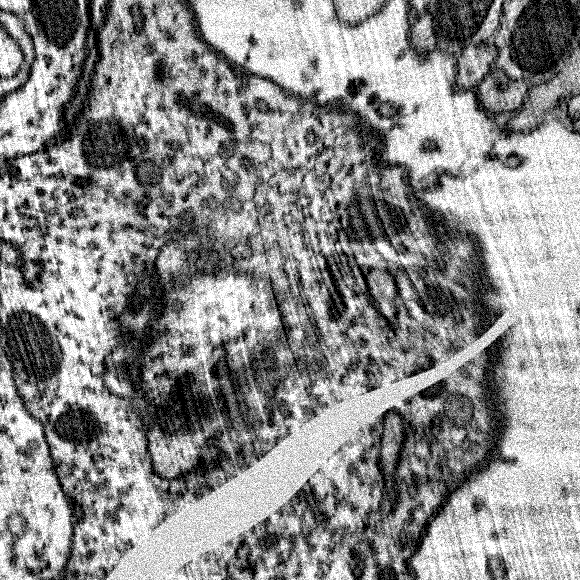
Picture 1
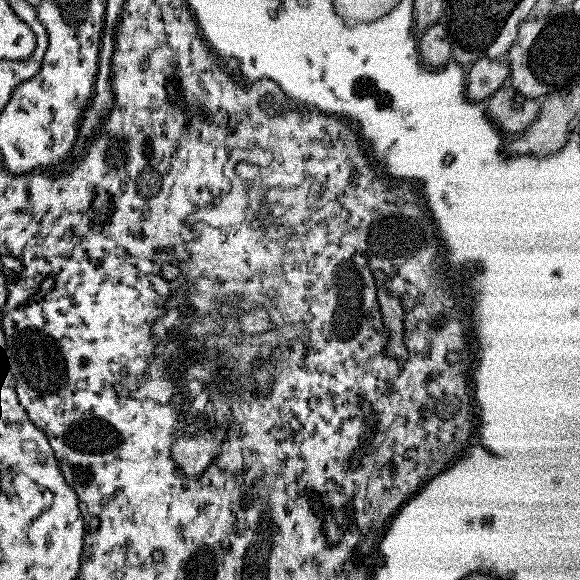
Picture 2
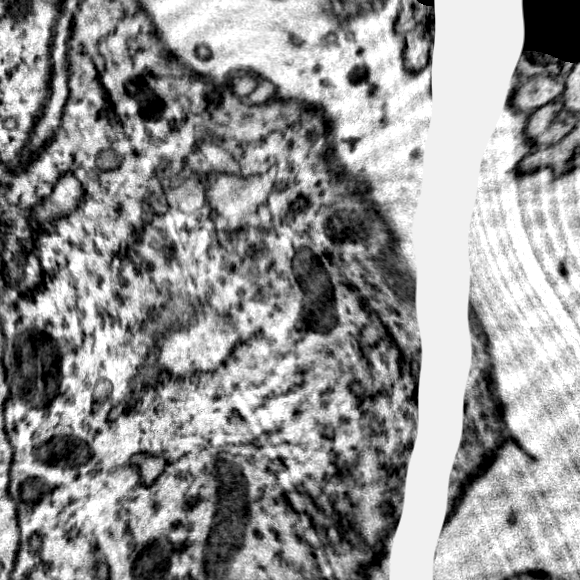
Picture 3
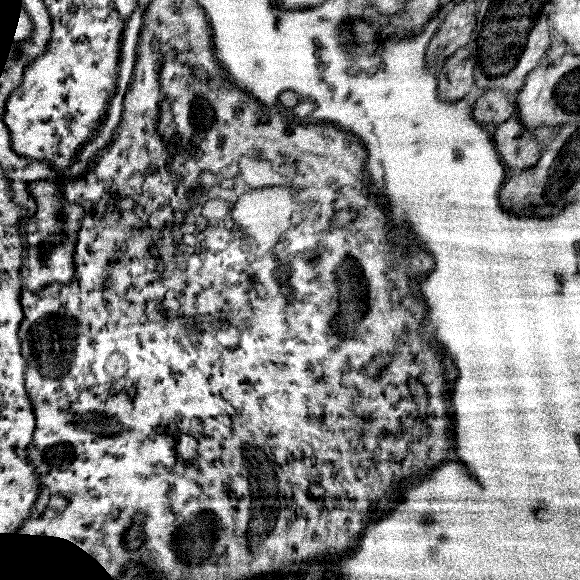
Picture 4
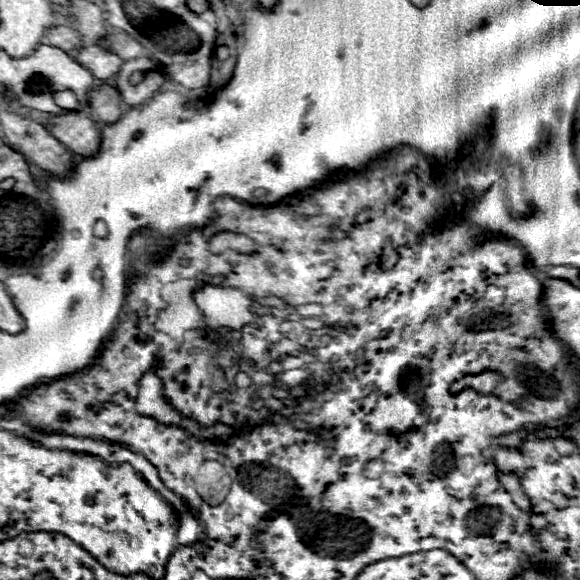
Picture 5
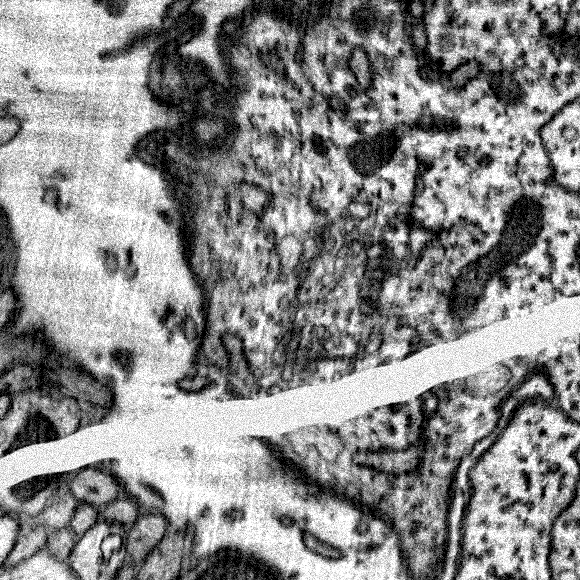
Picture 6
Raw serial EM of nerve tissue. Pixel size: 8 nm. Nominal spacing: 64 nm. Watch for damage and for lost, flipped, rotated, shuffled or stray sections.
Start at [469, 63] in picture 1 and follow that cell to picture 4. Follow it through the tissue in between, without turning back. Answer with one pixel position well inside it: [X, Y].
[493, 107]

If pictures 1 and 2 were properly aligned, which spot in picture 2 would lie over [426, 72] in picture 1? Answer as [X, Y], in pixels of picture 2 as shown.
[438, 76]

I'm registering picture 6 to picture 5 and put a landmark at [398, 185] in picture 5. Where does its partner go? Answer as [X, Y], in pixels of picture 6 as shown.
[178, 169]

